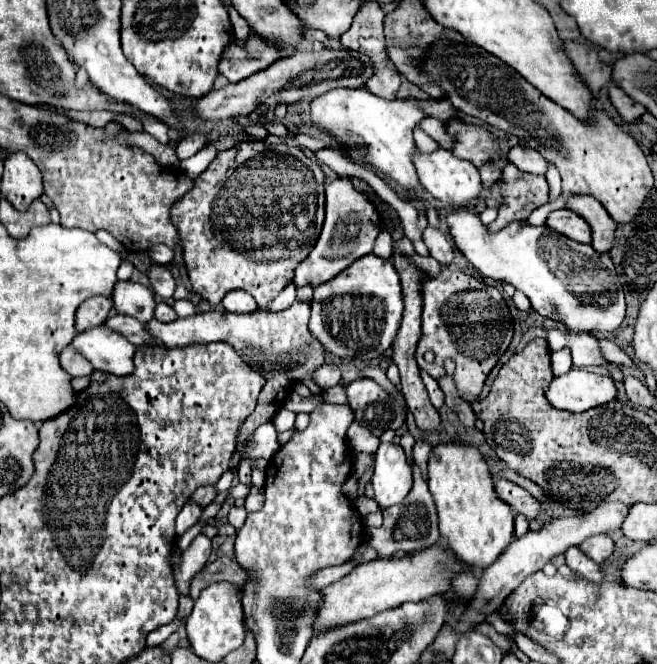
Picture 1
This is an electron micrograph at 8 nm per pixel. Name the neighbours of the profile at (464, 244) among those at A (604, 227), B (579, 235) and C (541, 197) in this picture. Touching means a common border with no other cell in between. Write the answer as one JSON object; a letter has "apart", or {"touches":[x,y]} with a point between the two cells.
{"A":{"touches":[598,250]},"B":{"touches":[566,236]},"C":{"touches":[503,226]}}

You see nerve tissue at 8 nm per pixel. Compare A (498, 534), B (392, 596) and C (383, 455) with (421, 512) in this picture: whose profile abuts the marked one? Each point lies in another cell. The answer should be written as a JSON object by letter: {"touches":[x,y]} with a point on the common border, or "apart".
{"A":{"touches":[432,497]},"B":{"touches":[425,548]},"C":{"touches":[406,495]}}

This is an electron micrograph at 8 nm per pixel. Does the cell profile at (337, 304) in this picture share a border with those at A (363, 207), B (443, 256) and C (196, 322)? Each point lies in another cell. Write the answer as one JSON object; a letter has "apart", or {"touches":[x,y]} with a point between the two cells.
{"A":{"touches":[343,270]},"B":"apart","C":{"touches":[310,331]}}

